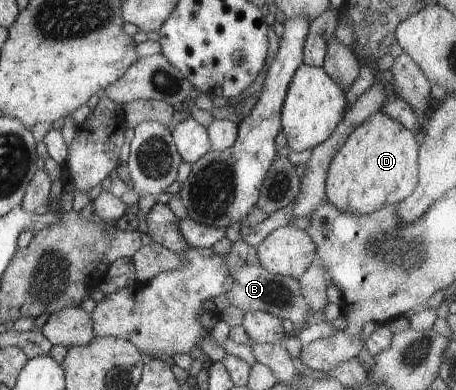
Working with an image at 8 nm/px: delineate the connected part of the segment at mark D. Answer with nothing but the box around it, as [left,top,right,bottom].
[326,111,417,215]

